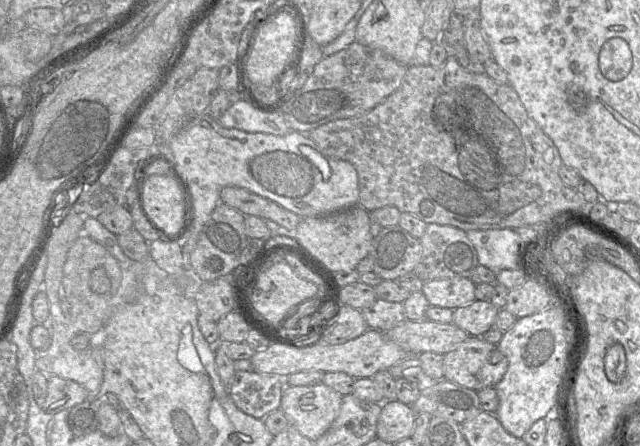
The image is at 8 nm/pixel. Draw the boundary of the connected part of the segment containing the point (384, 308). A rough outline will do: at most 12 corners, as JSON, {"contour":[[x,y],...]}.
{"contour":[[377,299],[360,311],[384,333],[406,319],[403,303]]}

